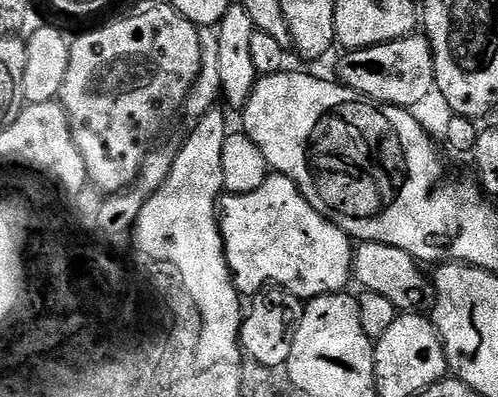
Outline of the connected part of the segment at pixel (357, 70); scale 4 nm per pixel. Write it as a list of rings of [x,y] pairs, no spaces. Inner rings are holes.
[[[425,36],[402,37],[398,41],[373,45],[367,49],[352,49],[341,55],[343,57],[338,61],[337,80],[382,105],[415,107],[429,93],[435,92],[432,47]]]

